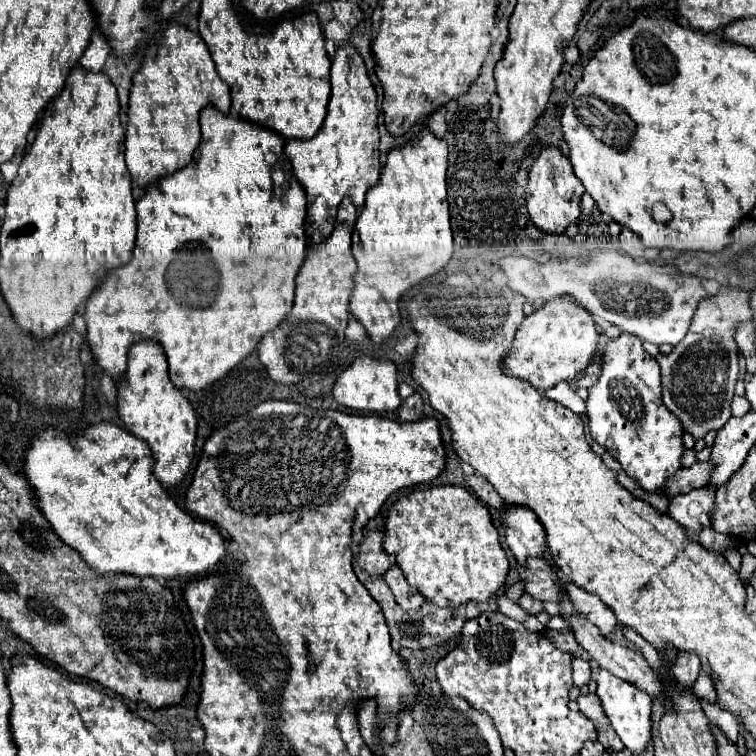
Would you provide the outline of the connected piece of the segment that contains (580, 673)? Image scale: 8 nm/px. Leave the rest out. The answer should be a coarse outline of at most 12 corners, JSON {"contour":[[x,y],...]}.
{"contour":[[573,659],[573,683],[585,687],[591,679],[589,663]]}

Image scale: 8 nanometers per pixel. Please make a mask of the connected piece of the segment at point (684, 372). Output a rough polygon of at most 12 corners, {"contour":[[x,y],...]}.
{"contour":[[747,291],[703,297],[661,365],[663,403],[695,439],[721,429]]}

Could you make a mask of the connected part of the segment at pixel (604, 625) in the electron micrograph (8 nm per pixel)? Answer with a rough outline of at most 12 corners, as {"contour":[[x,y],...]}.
{"contour":[[567,583],[575,611],[595,623],[603,637],[617,627],[599,597]]}

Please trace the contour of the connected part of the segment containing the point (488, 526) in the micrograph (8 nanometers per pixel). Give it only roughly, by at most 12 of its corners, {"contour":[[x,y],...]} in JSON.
{"contour":[[429,487],[383,547],[439,607],[489,601],[509,561],[487,507]]}

